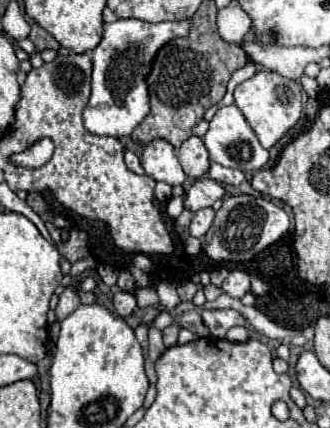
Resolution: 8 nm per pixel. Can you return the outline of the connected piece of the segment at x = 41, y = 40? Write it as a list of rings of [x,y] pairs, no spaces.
[[[28,18],[28,22],[30,22],[30,26],[32,26],[32,32],[30,32],[30,40],[34,42],[34,46],[36,46],[36,50],[38,52],[42,52],[42,50],[46,50],[46,48],[52,48],[52,50],[58,50],[60,48],[60,44],[56,42],[56,38],[52,36],[52,34],[48,34],[42,26],[38,26],[34,20],[30,20]]]

